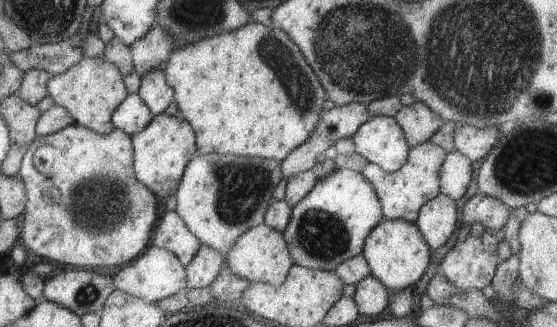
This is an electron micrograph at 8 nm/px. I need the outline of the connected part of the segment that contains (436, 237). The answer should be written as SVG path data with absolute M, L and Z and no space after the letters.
M439 193L421 205L415 224L431 249L439 248L453 234L457 216L455 201Z

